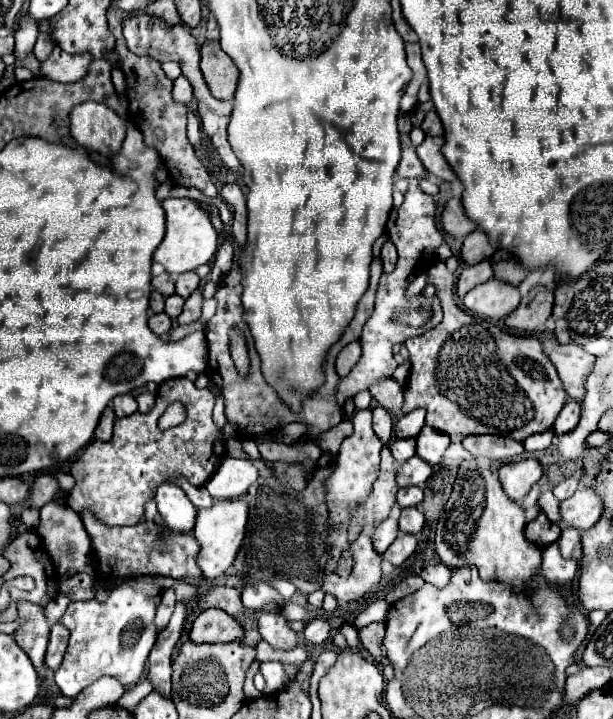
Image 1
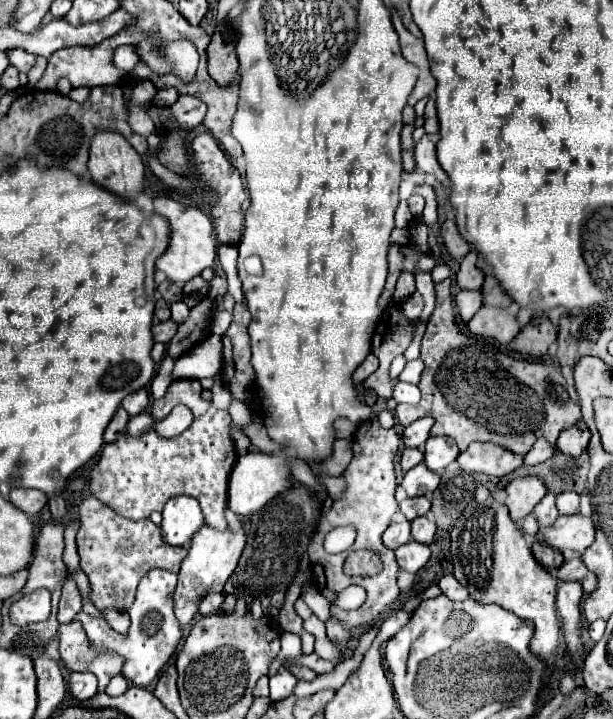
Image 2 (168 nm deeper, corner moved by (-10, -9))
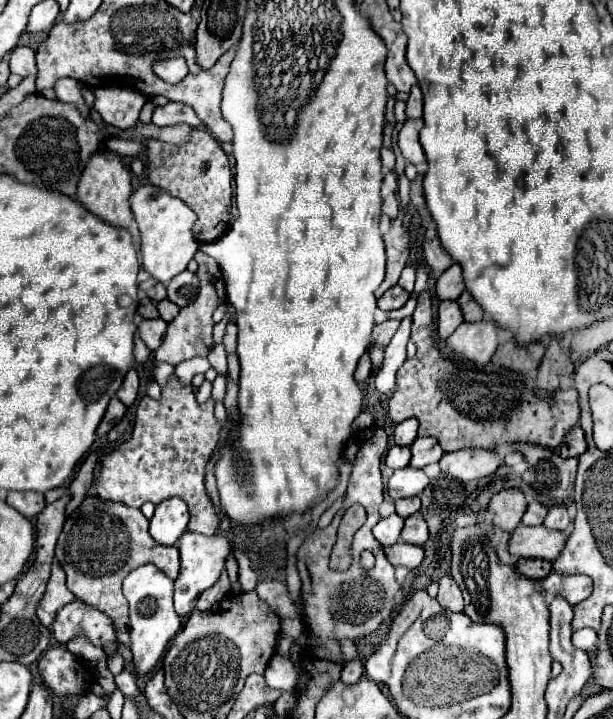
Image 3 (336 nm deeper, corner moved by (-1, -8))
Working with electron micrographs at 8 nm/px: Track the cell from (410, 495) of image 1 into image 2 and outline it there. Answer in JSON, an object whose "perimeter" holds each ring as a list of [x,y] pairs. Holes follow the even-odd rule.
{"perimeter":[[[428,497],[404,499],[404,501],[400,503],[400,511],[404,513],[404,517],[406,517],[408,521],[412,521],[412,519],[422,517],[422,515],[426,515],[426,513],[430,511],[430,501],[428,501]]]}

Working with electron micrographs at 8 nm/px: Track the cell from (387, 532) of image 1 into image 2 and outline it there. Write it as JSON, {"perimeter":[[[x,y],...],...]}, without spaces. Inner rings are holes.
{"perimeter":[[[410,521],[392,523],[382,535],[382,543],[392,551],[398,549],[400,545],[406,545],[408,541],[410,541]]]}

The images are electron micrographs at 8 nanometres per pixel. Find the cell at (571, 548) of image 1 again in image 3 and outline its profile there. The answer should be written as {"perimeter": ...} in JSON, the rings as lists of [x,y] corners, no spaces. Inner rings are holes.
{"perimeter":[[[551,572],[543,582],[541,582],[541,592],[543,594],[553,594],[553,596],[565,596],[565,600],[575,606],[581,600],[589,596],[593,590],[593,582],[589,576],[561,576]]]}

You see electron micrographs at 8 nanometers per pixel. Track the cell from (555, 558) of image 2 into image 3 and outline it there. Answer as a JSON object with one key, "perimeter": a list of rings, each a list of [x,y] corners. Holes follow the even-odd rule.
{"perimeter":[[[517,560],[515,570],[531,580],[543,580],[551,572],[551,562],[547,560]]]}

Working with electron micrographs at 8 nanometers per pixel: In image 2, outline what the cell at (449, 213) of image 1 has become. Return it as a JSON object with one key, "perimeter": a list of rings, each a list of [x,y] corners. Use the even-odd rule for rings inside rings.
{"perimeter":[[[450,215],[450,217],[444,221],[444,225],[440,227],[440,235],[442,235],[442,239],[444,239],[446,249],[450,251],[450,255],[452,255],[454,259],[462,259],[462,257],[472,249],[472,245],[466,243],[466,239],[460,235],[460,231],[458,231],[458,227],[456,227],[456,219],[454,219],[452,215]]]}

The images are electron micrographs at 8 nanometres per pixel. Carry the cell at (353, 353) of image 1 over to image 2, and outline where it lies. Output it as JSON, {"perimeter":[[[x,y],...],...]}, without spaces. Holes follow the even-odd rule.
{"perimeter":[[[370,353],[370,355],[358,365],[358,369],[354,371],[354,375],[352,375],[354,385],[360,385],[360,383],[362,383],[364,379],[368,379],[376,369],[378,369],[378,359],[376,359],[374,353]]]}

